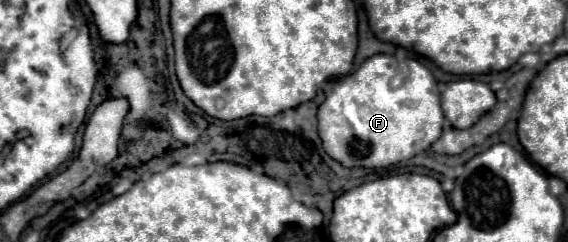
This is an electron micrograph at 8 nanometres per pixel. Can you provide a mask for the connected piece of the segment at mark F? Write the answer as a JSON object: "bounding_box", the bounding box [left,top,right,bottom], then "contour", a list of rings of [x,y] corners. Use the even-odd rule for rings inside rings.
{"bounding_box":[317,53,443,167],"contour":[[[381,53],[365,59],[357,71],[337,81],[327,99],[319,105],[317,131],[325,153],[343,167],[389,167],[429,149],[441,137],[443,119],[439,89],[433,73],[415,59],[397,61],[393,55]]]}

